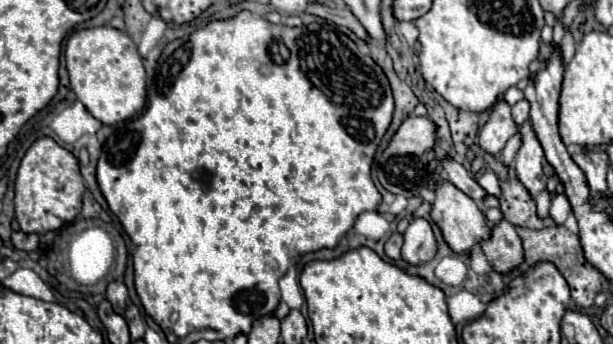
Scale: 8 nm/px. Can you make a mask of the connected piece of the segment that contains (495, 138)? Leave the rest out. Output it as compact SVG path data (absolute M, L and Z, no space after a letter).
M497 102L491 110L489 122L479 132L479 146L493 154L495 158L501 156L505 142L517 132L517 124L511 118L511 108L505 102Z

